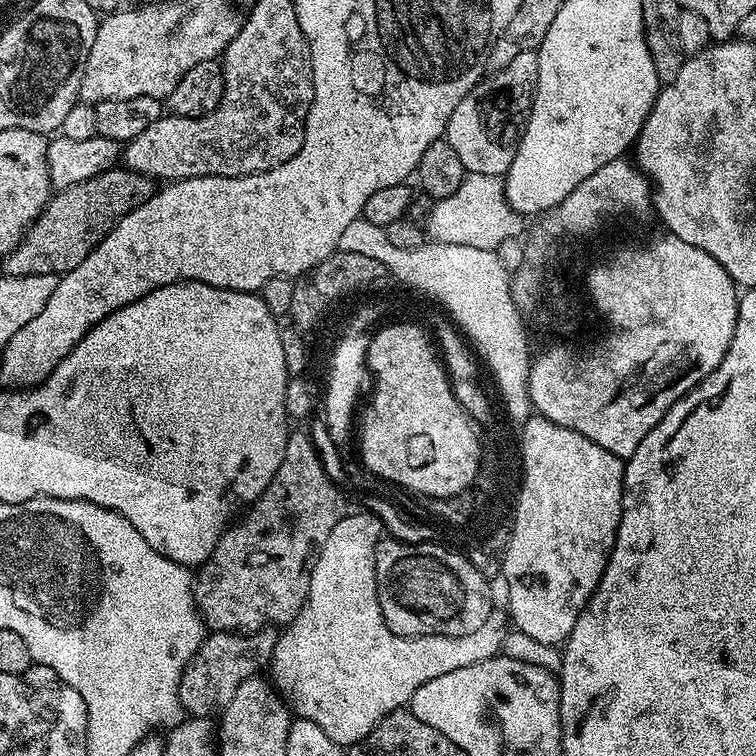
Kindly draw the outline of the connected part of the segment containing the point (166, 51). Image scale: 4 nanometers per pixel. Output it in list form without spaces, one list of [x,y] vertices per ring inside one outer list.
[[[152,10],[148,16],[136,16],[130,12],[112,12],[101,19],[96,26],[94,46],[90,46],[90,58],[86,58],[86,74],[82,74],[82,86],[79,99],[89,106],[103,103],[104,100],[126,100],[149,96],[163,101],[164,96],[171,97],[175,93],[182,74],[186,74],[188,65],[198,66],[196,60],[216,59],[213,52],[220,47],[222,38],[216,26],[202,22],[201,15],[188,17],[188,22],[182,26],[179,35],[170,27],[164,26],[164,19]]]

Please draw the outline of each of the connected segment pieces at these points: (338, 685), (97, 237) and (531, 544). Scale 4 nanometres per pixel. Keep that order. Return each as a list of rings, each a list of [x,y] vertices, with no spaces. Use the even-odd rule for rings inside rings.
[[[368,510],[356,512],[353,516],[352,513],[346,514],[340,519],[338,526],[334,526],[334,530],[330,530],[330,538],[326,538],[326,546],[322,546],[322,554],[318,558],[318,562],[312,571],[310,590],[308,591],[308,597],[302,606],[302,610],[286,625],[283,631],[277,635],[276,644],[272,647],[272,659],[270,661],[272,673],[270,673],[270,679],[276,691],[284,697],[289,709],[291,709],[297,717],[322,726],[326,738],[330,738],[335,744],[341,746],[351,746],[362,738],[366,738],[366,734],[370,734],[370,730],[382,717],[389,716],[391,712],[401,711],[401,709],[411,701],[412,695],[418,690],[418,686],[430,682],[430,678],[442,678],[442,674],[450,674],[453,668],[474,666],[478,662],[486,662],[491,656],[497,655],[497,653],[500,652],[502,629],[500,630],[495,622],[484,624],[482,630],[474,630],[474,634],[445,636],[443,638],[399,636],[397,632],[392,631],[391,626],[384,621],[384,615],[380,609],[380,603],[378,602],[378,590],[376,589],[376,548],[380,545],[380,541],[385,535],[385,532],[384,525],[381,524],[379,517],[373,515],[372,512]]]
[[[127,170],[99,172],[86,182],[57,191],[49,199],[40,217],[24,233],[15,250],[3,257],[3,275],[10,276],[56,276],[74,270],[114,230],[117,222],[130,214],[154,191],[153,183],[143,176]]]
[[[535,414],[519,429],[522,479],[514,500],[506,566],[502,577],[508,587],[508,612],[515,631],[534,638],[535,642],[563,645],[574,630],[580,612],[588,605],[608,565],[622,518],[624,497],[624,465],[621,457],[602,450],[594,442],[574,430],[566,430]]]

